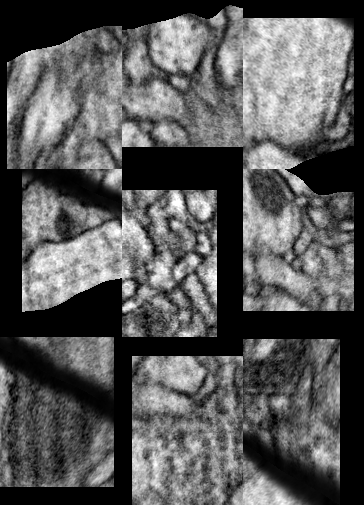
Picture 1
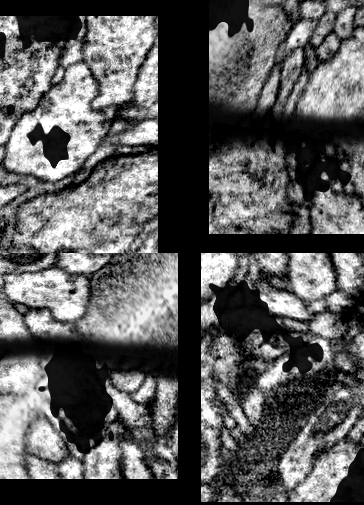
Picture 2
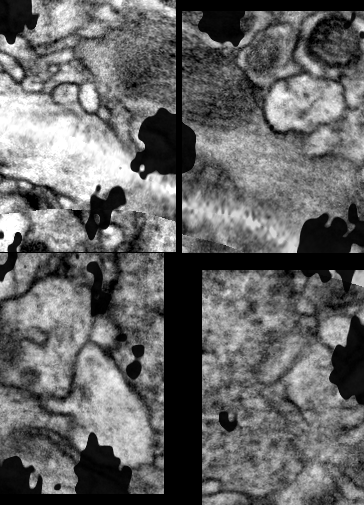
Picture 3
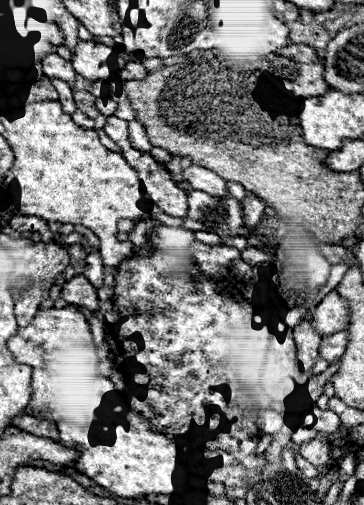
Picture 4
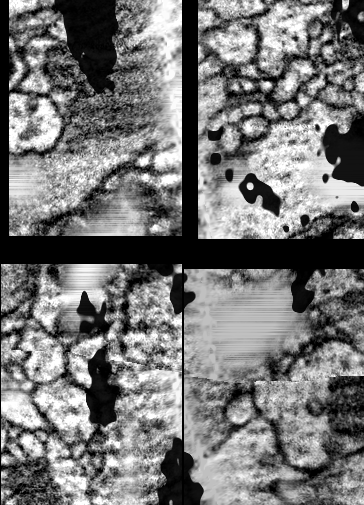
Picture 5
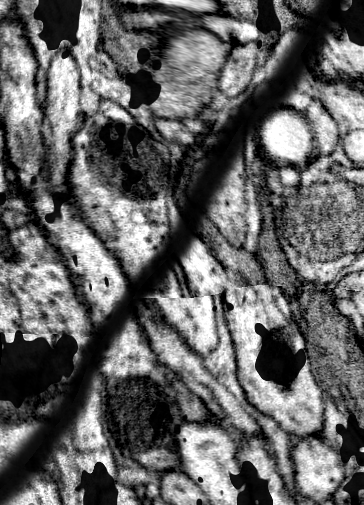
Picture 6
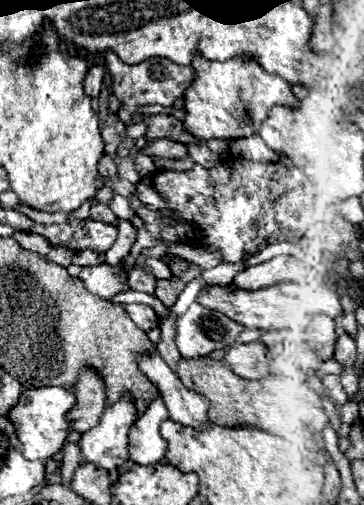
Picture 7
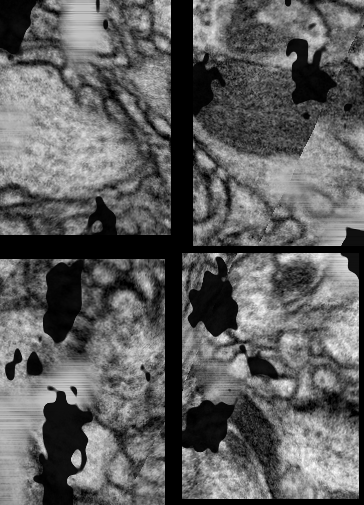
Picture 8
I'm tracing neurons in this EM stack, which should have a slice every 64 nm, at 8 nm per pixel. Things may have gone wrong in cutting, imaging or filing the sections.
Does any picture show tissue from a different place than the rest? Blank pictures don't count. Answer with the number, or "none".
6

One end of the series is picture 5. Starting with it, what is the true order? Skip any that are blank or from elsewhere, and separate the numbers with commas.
5, 3, 1, 4, 2, 7, 8

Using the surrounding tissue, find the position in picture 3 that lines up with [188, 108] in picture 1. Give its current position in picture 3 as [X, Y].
[333, 172]

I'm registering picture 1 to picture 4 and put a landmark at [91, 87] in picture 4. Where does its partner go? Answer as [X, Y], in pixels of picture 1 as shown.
[163, 243]

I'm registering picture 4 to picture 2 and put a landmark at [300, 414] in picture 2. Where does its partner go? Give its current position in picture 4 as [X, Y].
[286, 500]

